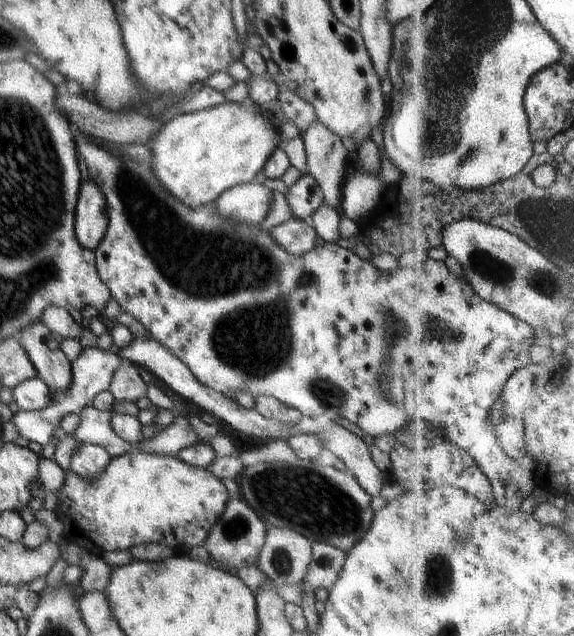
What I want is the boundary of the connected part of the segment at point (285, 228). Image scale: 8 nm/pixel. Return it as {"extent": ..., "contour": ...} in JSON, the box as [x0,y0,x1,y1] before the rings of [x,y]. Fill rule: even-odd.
{"extent":[270,218,320,255],"contour":[[[290,218],[277,225],[270,235],[290,255],[304,255],[320,243],[314,226],[307,220]]]}

